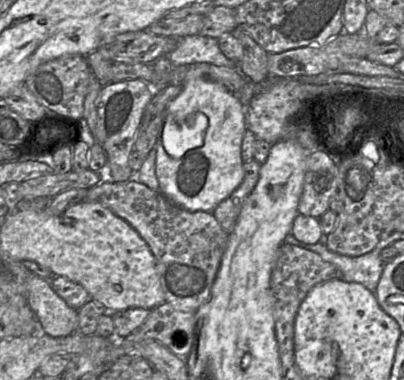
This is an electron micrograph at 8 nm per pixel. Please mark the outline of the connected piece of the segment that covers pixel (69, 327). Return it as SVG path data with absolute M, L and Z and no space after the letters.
M30 273L27 302L45 334L65 337L77 331L78 311L55 293L49 280Z

